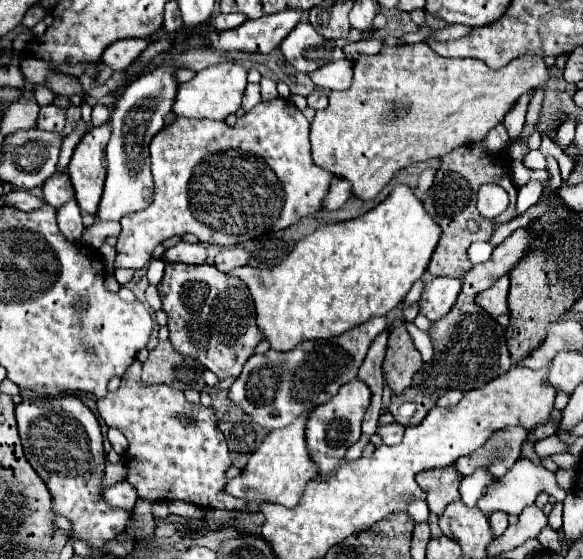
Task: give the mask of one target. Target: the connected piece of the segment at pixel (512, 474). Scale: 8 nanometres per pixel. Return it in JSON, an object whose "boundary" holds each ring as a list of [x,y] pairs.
{"boundary":[[[527,458],[519,459],[515,465],[502,477],[495,485],[491,485],[491,489],[487,489],[487,493],[481,497],[481,501],[477,503],[477,507],[489,515],[491,511],[505,511],[509,515],[519,515],[525,507],[533,505],[537,495],[541,491],[547,491],[547,493],[553,493],[553,497],[557,501],[563,501],[565,499],[565,491],[561,487],[557,487],[557,481],[555,481],[555,473],[549,473],[545,467],[541,465],[533,465]]]}

